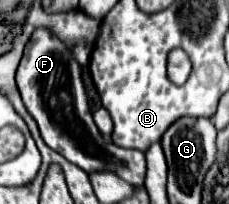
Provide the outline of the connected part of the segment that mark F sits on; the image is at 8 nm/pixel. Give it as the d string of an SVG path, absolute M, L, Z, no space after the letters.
M46 26L36 28L32 38L28 40L22 62L16 72L16 84L28 112L38 122L42 140L52 150L60 152L68 162L80 166L86 174L112 172L132 186L144 184L144 174L146 174L144 154L138 150L118 148L102 138L86 102L82 68L74 60L70 46L66 46L50 28Z

